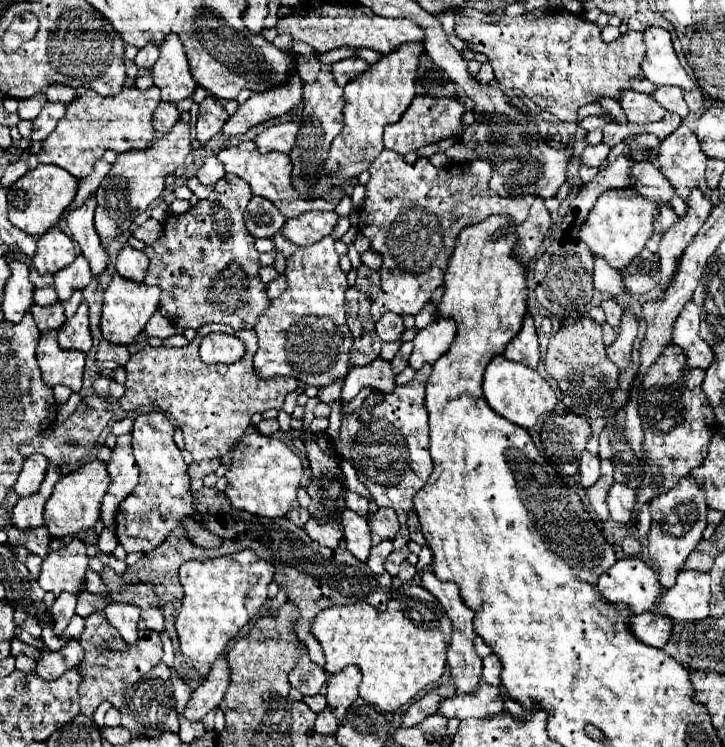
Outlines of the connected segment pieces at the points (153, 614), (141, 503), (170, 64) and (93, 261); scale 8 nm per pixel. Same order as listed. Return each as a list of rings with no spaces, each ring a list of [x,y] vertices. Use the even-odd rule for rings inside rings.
[[[148,608],[148,610],[142,610],[142,616],[140,616],[140,622],[138,622],[138,628],[162,632],[162,630],[164,630],[164,616],[162,616],[160,608]]]
[[[160,412],[140,414],[134,420],[132,450],[140,466],[140,482],[134,488],[134,492],[120,502],[116,516],[116,536],[126,552],[152,552],[156,546],[160,546],[166,540],[166,536],[182,520],[186,524],[186,534],[198,546],[214,548],[220,544],[218,536],[210,534],[196,520],[190,518],[194,510],[194,500],[190,490],[190,476],[186,472],[188,466],[182,458],[182,452],[174,444],[172,436],[174,436],[174,426]]]
[[[168,34],[160,44],[160,58],[152,66],[154,84],[162,90],[164,102],[180,102],[194,94],[196,82],[188,70],[184,46],[176,34]]]
[[[88,196],[82,202],[82,206],[68,212],[66,222],[68,222],[70,230],[72,230],[72,238],[80,244],[82,254],[90,262],[92,274],[100,276],[104,272],[104,268],[106,268],[108,256],[106,256],[106,250],[102,248],[100,238],[98,238],[98,234],[94,230],[94,220],[92,220],[94,208],[96,208],[96,196]]]

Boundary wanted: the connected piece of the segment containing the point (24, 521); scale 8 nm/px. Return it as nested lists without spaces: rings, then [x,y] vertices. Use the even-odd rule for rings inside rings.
[[[50,462],[40,490],[34,492],[34,494],[30,494],[30,496],[22,496],[22,498],[16,502],[16,506],[14,506],[12,514],[10,514],[14,526],[18,526],[18,528],[22,528],[22,530],[24,530],[24,528],[44,526],[44,518],[42,518],[42,514],[44,514],[44,504],[46,504],[46,500],[50,498],[50,492],[52,492],[52,488],[54,488],[54,484],[60,480],[60,476],[62,476],[62,466]]]

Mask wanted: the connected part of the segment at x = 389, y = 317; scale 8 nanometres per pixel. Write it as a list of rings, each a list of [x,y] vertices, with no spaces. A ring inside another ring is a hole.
[[[386,312],[378,322],[376,322],[376,334],[382,342],[394,342],[400,338],[400,334],[404,332],[402,326],[402,318],[394,312]]]

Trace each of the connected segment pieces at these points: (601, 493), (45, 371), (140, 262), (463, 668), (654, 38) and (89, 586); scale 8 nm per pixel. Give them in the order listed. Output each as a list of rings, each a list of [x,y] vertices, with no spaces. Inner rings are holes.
[[[602,460],[600,472],[602,472],[600,478],[598,478],[592,486],[584,488],[584,492],[586,492],[586,500],[588,500],[590,508],[592,508],[592,512],[596,514],[596,518],[598,518],[600,522],[604,522],[604,520],[610,518],[608,506],[606,506],[606,492],[608,492],[608,488],[610,488],[612,480],[614,480],[614,478],[612,478],[612,464],[610,464],[610,460]]]
[[[46,330],[40,336],[38,348],[36,348],[36,358],[38,366],[42,370],[42,376],[50,386],[64,384],[72,388],[74,392],[80,390],[82,386],[82,374],[84,374],[84,352],[74,352],[74,350],[64,350],[56,342],[56,332]]]
[[[126,244],[120,254],[118,254],[118,260],[116,260],[116,270],[120,276],[124,278],[130,278],[130,280],[136,280],[136,282],[142,282],[144,276],[146,276],[146,270],[148,270],[148,256],[144,254],[144,250],[136,250],[132,248],[130,244]]]
[[[426,568],[422,572],[422,586],[434,594],[438,598],[438,602],[444,606],[448,618],[452,620],[452,640],[448,644],[448,668],[450,668],[450,676],[454,680],[454,686],[460,690],[460,692],[474,692],[474,688],[480,684],[480,674],[482,674],[482,660],[478,658],[478,654],[474,652],[474,646],[472,646],[472,640],[476,636],[474,632],[474,626],[472,626],[472,618],[474,618],[474,612],[462,602],[460,598],[460,590],[454,582],[442,582],[436,578],[436,574],[432,572],[432,568]]]
[[[650,26],[644,30],[644,46],[646,56],[642,60],[642,74],[652,84],[672,84],[682,90],[694,90],[696,84],[682,68],[672,40],[670,32],[660,26]]]
[[[92,568],[86,570],[86,590],[88,590],[88,592],[94,592],[94,594],[100,594],[100,592],[104,594],[104,592],[106,592],[104,586],[100,584],[100,576],[98,576]]]

